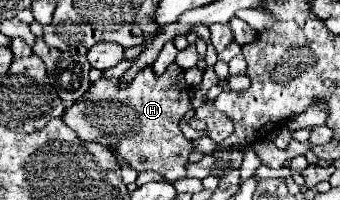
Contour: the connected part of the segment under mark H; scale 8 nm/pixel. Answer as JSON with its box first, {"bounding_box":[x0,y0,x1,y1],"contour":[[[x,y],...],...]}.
{"bounding_box":[63,64,193,182],"contour":[[[171,64],[161,76],[155,76],[151,68],[145,68],[135,76],[131,88],[115,88],[115,80],[101,78],[87,92],[85,100],[75,102],[65,114],[63,122],[77,132],[81,140],[99,142],[107,148],[115,148],[115,158],[125,160],[137,172],[153,170],[165,180],[175,182],[185,178],[185,164],[193,150],[193,142],[187,140],[179,128],[179,120],[191,110],[189,86],[185,84],[183,70]]]}

